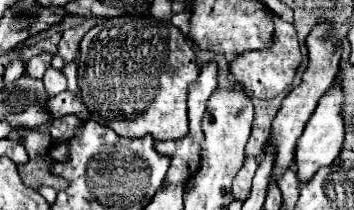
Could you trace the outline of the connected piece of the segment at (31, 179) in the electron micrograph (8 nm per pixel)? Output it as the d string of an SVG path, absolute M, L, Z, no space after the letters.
M21 128L19 130L23 136L23 144L29 155L29 161L26 164L17 165L18 172L23 182L27 186L51 186L55 190L67 188L67 180L53 176L49 172L49 166L53 160L49 158L49 148L51 148L51 136L47 132L39 130L29 130Z

